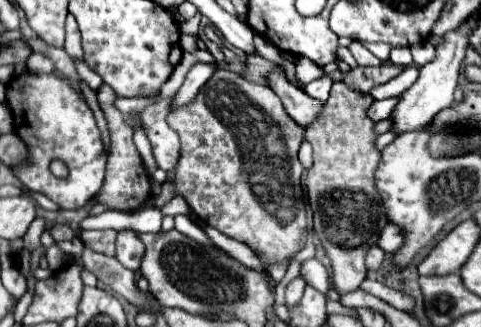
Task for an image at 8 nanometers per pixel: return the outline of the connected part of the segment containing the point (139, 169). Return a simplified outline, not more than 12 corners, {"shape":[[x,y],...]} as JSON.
{"shape":[[97,89],[111,145],[95,201],[135,211],[151,198],[151,179],[115,91]]}

